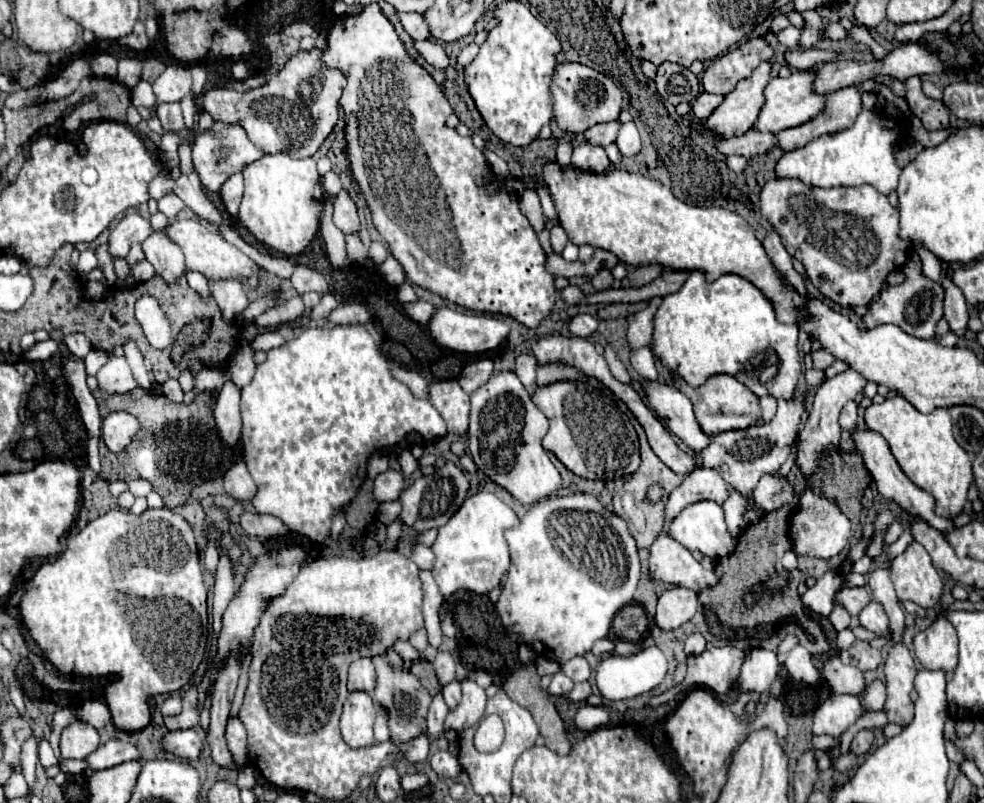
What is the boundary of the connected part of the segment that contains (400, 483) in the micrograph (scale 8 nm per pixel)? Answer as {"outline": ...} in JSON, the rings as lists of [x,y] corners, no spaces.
{"outline":[[[386,470],[374,480],[374,496],[382,502],[396,502],[404,490],[404,478],[402,472]]]}

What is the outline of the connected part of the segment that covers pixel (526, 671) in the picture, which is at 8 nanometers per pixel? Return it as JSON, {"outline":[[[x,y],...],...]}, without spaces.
{"outline":[[[534,664],[518,668],[504,682],[502,688],[510,696],[510,700],[518,702],[532,714],[534,722],[538,724],[540,736],[544,738],[544,744],[558,756],[566,756],[570,752],[570,742],[564,734],[564,724],[554,704],[548,700],[546,692],[540,688],[540,676],[536,674]]]}

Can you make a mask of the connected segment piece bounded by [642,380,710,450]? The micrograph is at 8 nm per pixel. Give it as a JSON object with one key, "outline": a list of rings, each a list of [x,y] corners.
{"outline":[[[642,380],[642,388],[646,402],[672,434],[676,434],[692,450],[702,450],[710,444],[710,436],[698,428],[692,402],[678,388],[658,380]]]}

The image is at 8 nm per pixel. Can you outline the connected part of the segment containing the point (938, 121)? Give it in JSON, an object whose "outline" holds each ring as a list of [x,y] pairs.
{"outline":[[[910,78],[906,80],[906,100],[908,106],[912,110],[914,116],[918,116],[924,124],[926,130],[934,132],[934,130],[946,130],[950,128],[950,114],[946,110],[946,106],[938,100],[930,100],[922,94],[920,88],[920,78]]]}

